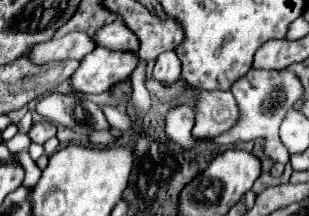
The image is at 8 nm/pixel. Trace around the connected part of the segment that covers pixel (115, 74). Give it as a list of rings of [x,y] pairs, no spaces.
[[[96,47],[80,61],[80,67],[72,75],[72,87],[78,93],[102,93],[128,79],[138,67],[138,61],[136,53]]]

